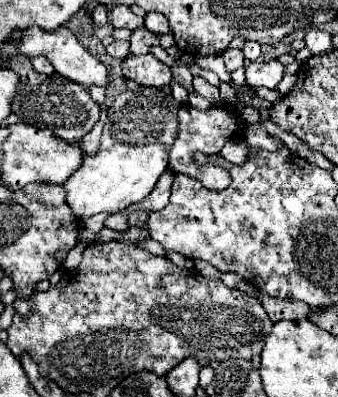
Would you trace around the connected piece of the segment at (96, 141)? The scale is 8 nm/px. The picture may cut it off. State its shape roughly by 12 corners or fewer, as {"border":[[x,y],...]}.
{"border":[[106,109],[101,110],[95,126],[82,137],[84,151],[95,154],[106,121]]}

